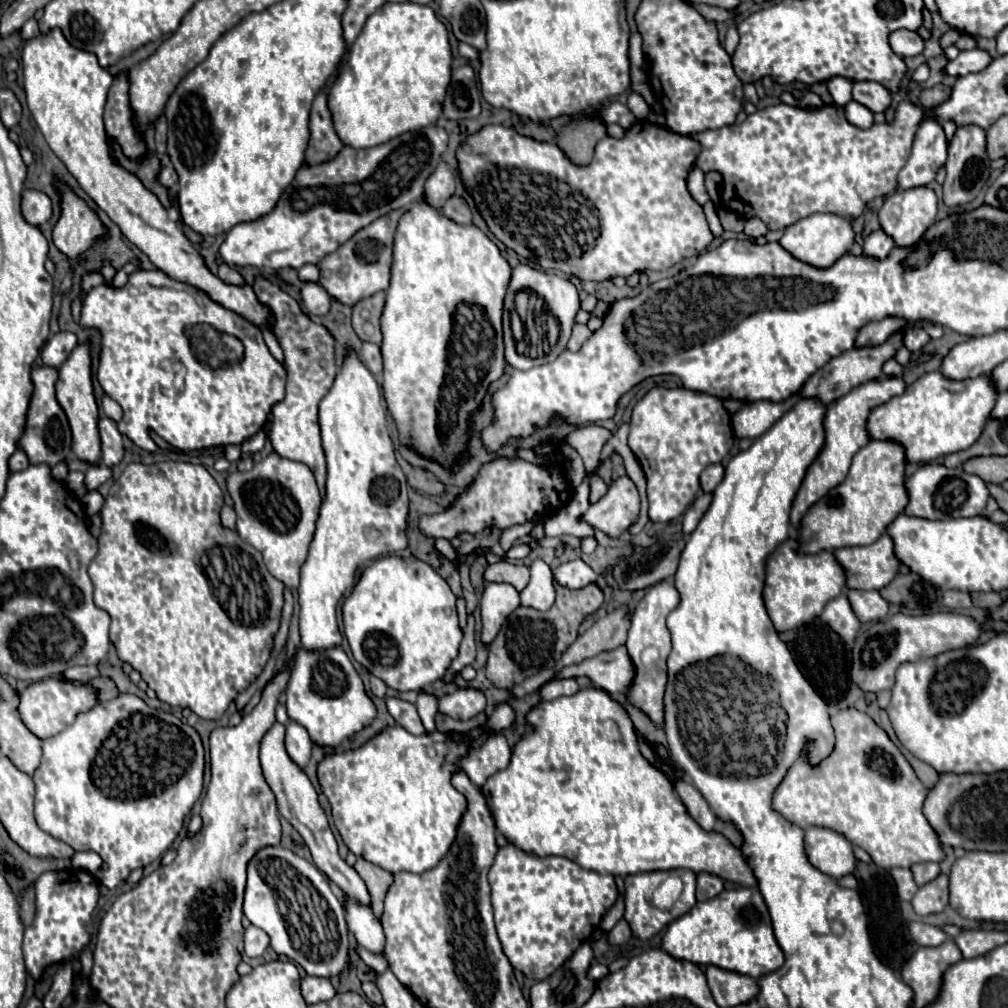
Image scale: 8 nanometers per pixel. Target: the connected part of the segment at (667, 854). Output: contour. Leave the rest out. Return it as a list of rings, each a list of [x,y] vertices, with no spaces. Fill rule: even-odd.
[[[586,687],[570,697],[546,701],[526,715],[526,723],[536,731],[528,731],[516,743],[510,765],[504,771],[494,773],[482,787],[496,827],[510,843],[538,857],[566,857],[596,873],[624,877],[658,869],[690,869],[694,873],[712,873],[744,887],[756,885],[756,877],[742,859],[740,849],[736,849],[720,831],[702,829],[686,811],[664,771],[642,757],[630,715],[608,691]]]

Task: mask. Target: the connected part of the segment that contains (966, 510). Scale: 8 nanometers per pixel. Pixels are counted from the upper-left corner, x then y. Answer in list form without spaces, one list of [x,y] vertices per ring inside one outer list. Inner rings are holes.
[[[926,463],[922,465],[908,481],[906,481],[910,503],[906,505],[904,513],[912,517],[924,519],[956,519],[956,517],[974,517],[984,513],[988,501],[988,487],[986,483],[976,477],[964,473],[960,467],[948,469],[940,463]]]

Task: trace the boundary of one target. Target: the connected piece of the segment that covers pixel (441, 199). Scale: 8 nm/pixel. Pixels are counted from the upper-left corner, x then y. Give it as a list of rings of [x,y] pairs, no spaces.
[[[440,163],[436,167],[436,171],[428,177],[426,181],[426,193],[424,193],[424,199],[436,207],[436,209],[442,209],[442,205],[446,203],[448,197],[452,197],[456,191],[456,177],[452,175],[452,171],[448,169],[446,163]]]

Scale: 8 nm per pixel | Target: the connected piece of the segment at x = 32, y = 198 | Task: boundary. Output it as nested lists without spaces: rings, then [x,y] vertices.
[[[24,189],[22,193],[22,215],[30,225],[42,225],[50,219],[52,215],[52,201],[48,195],[34,191],[34,189]]]

